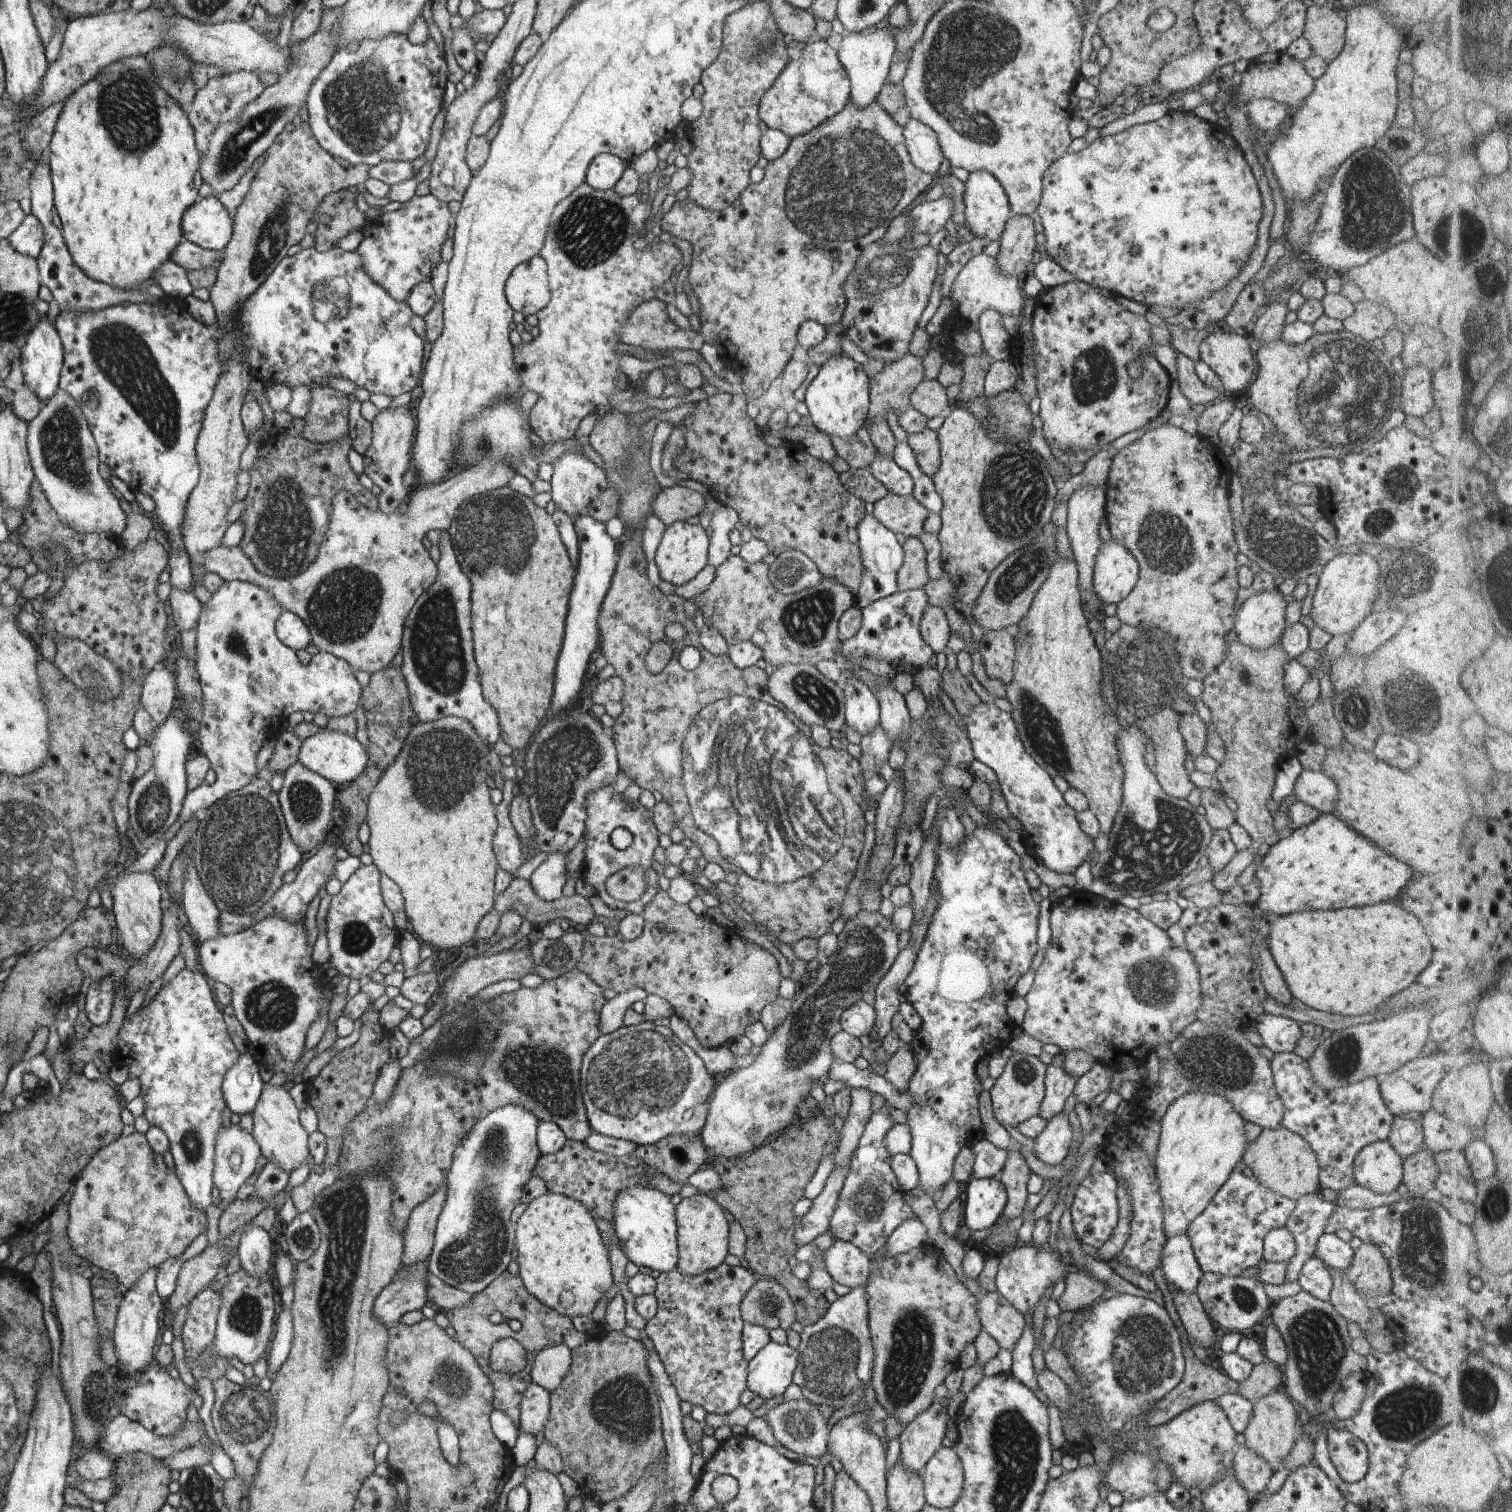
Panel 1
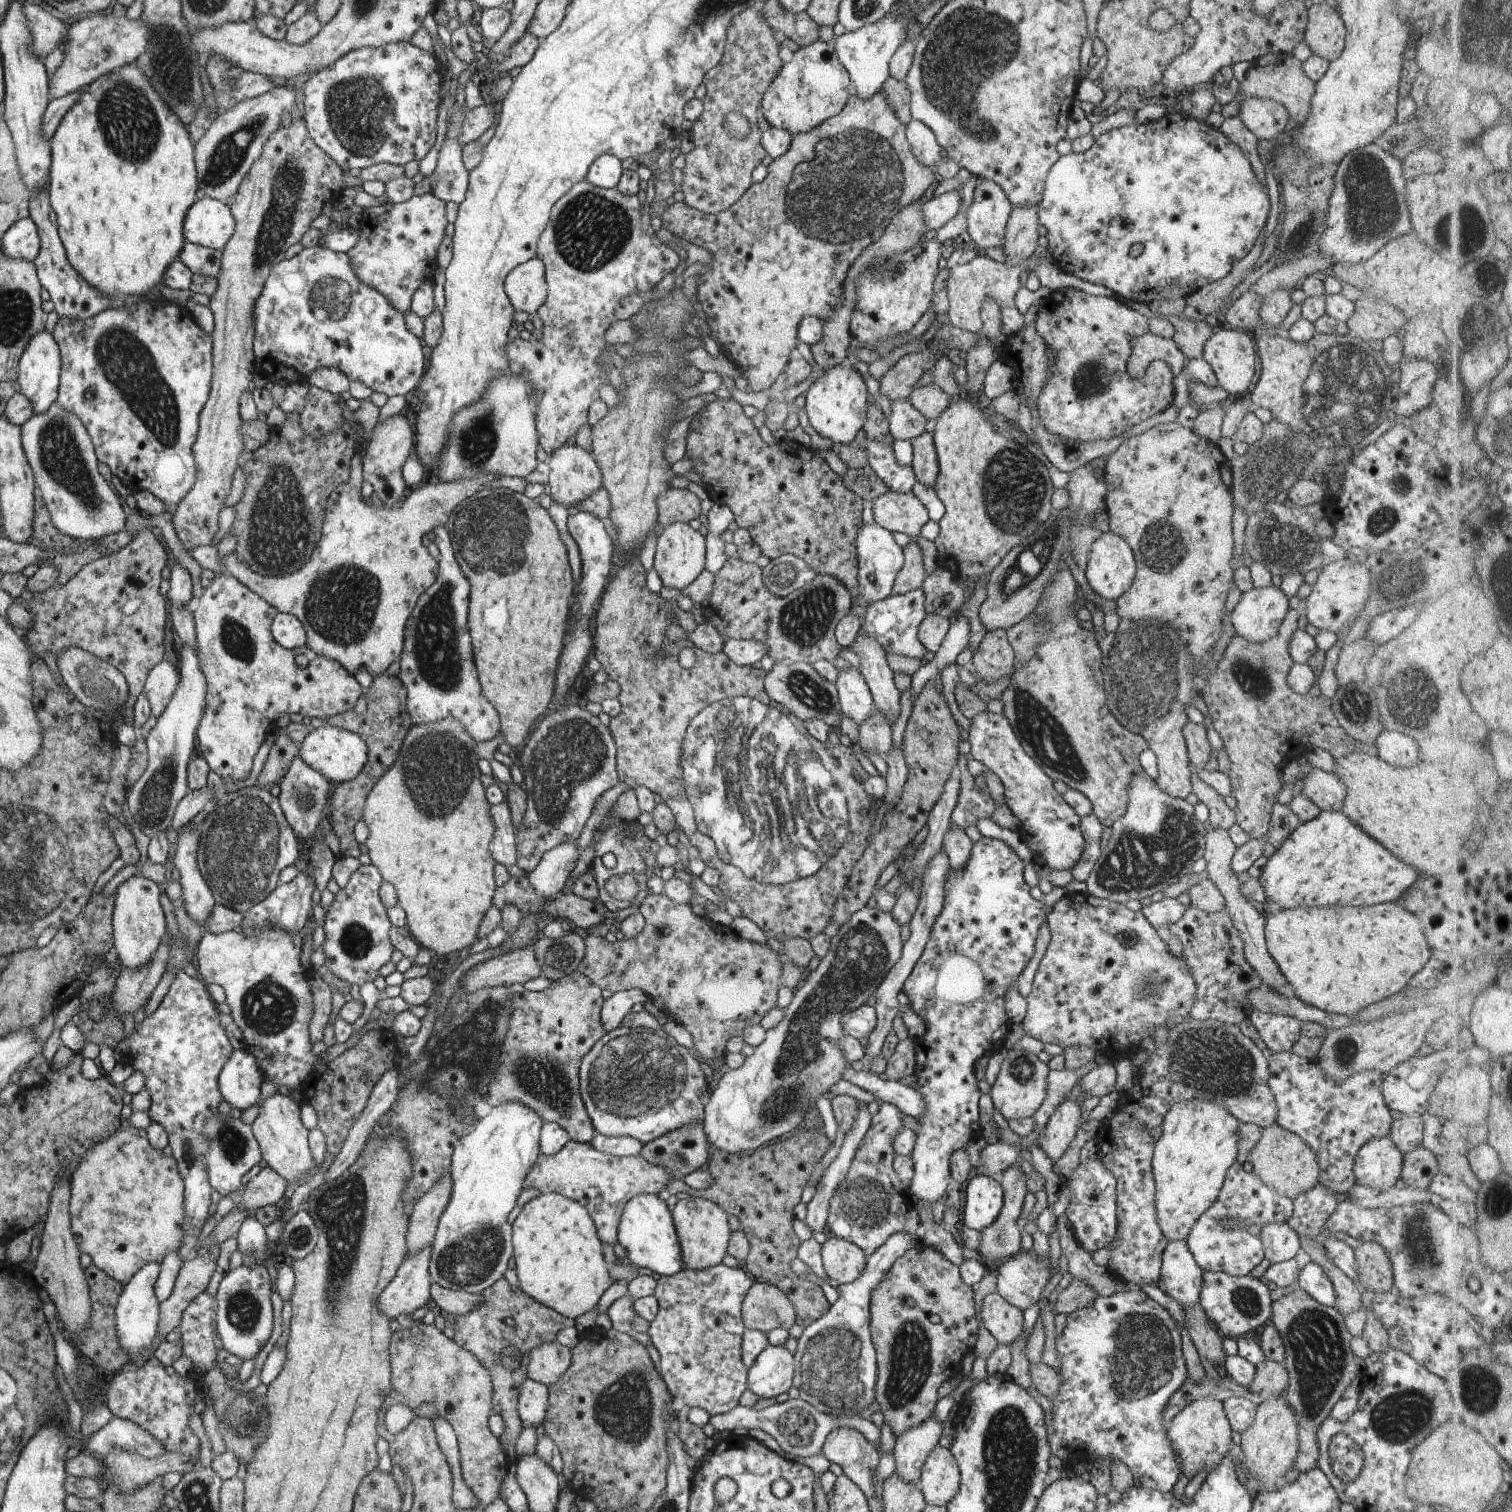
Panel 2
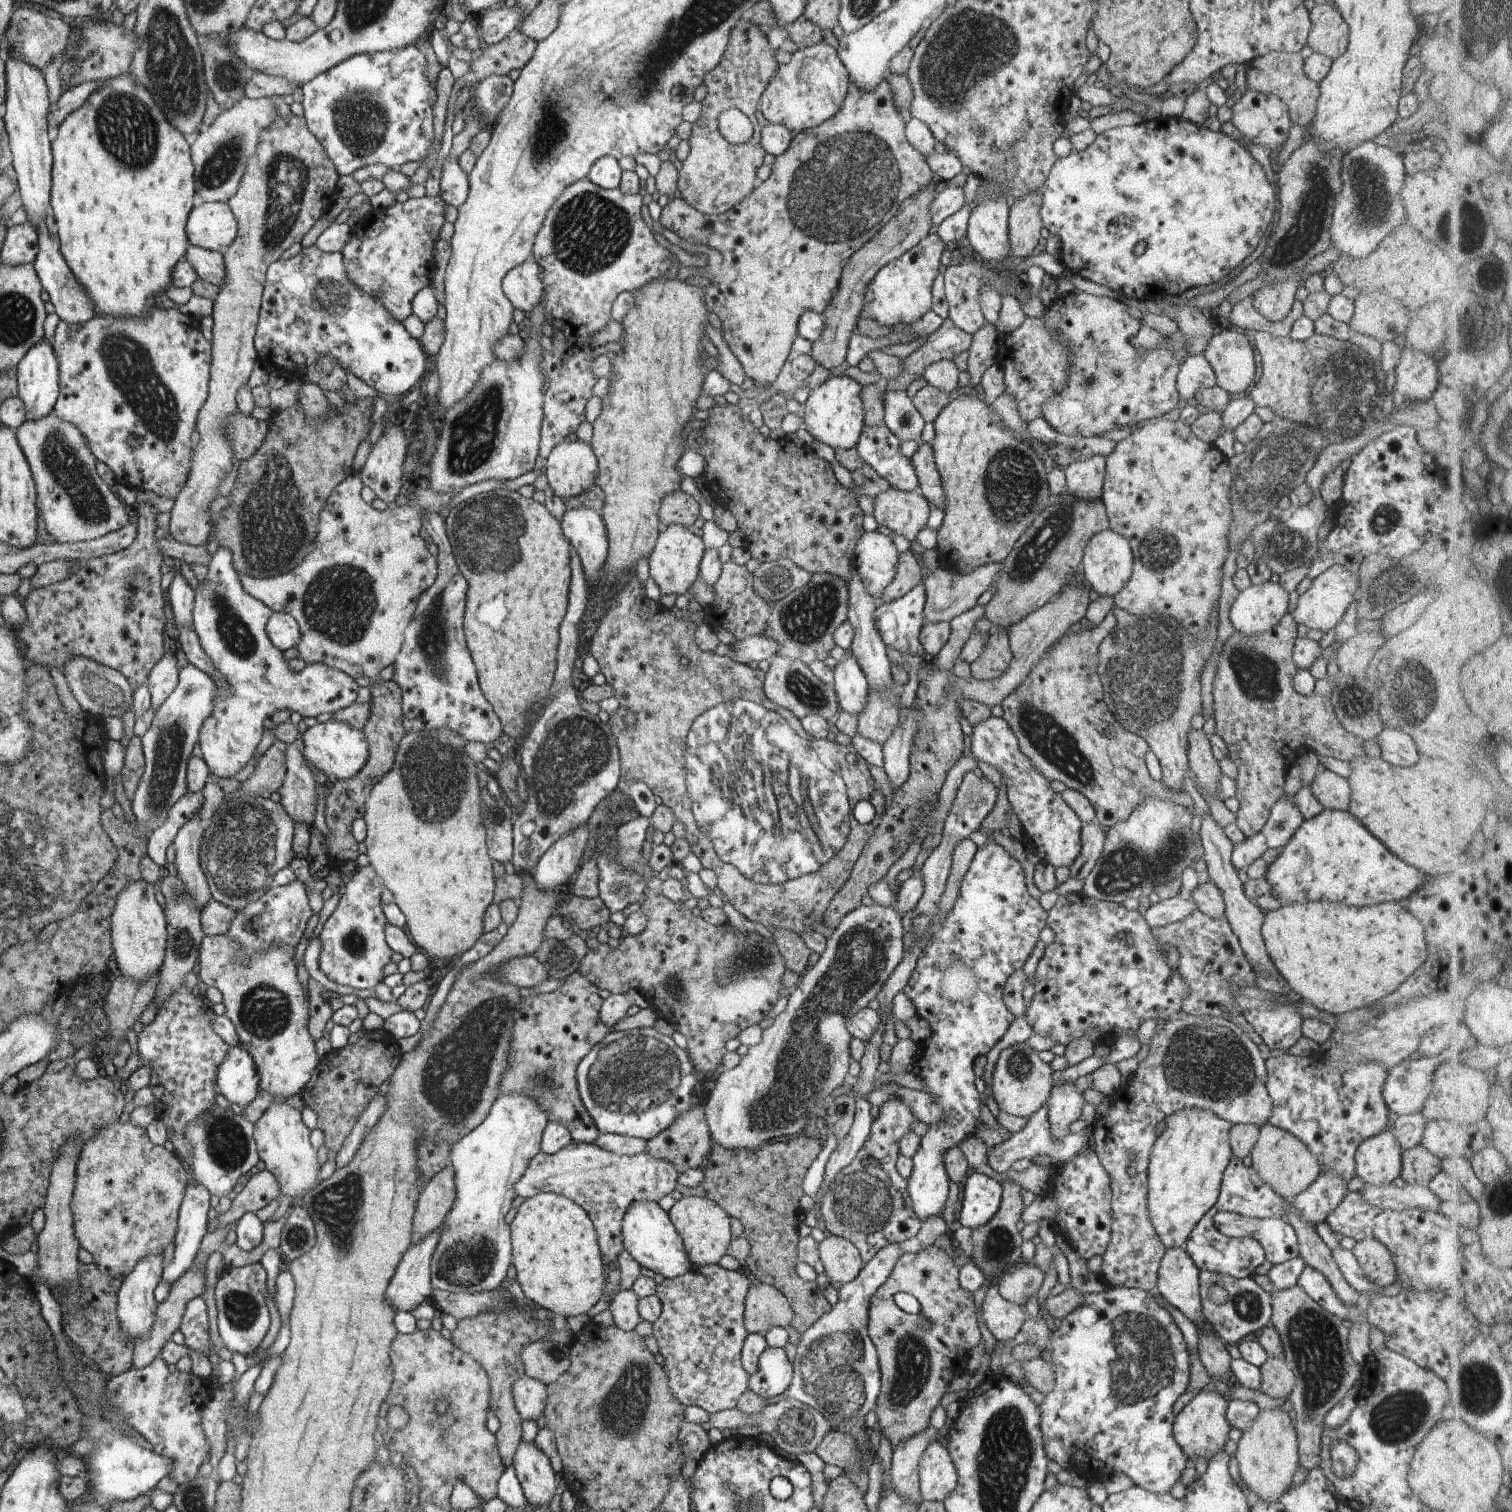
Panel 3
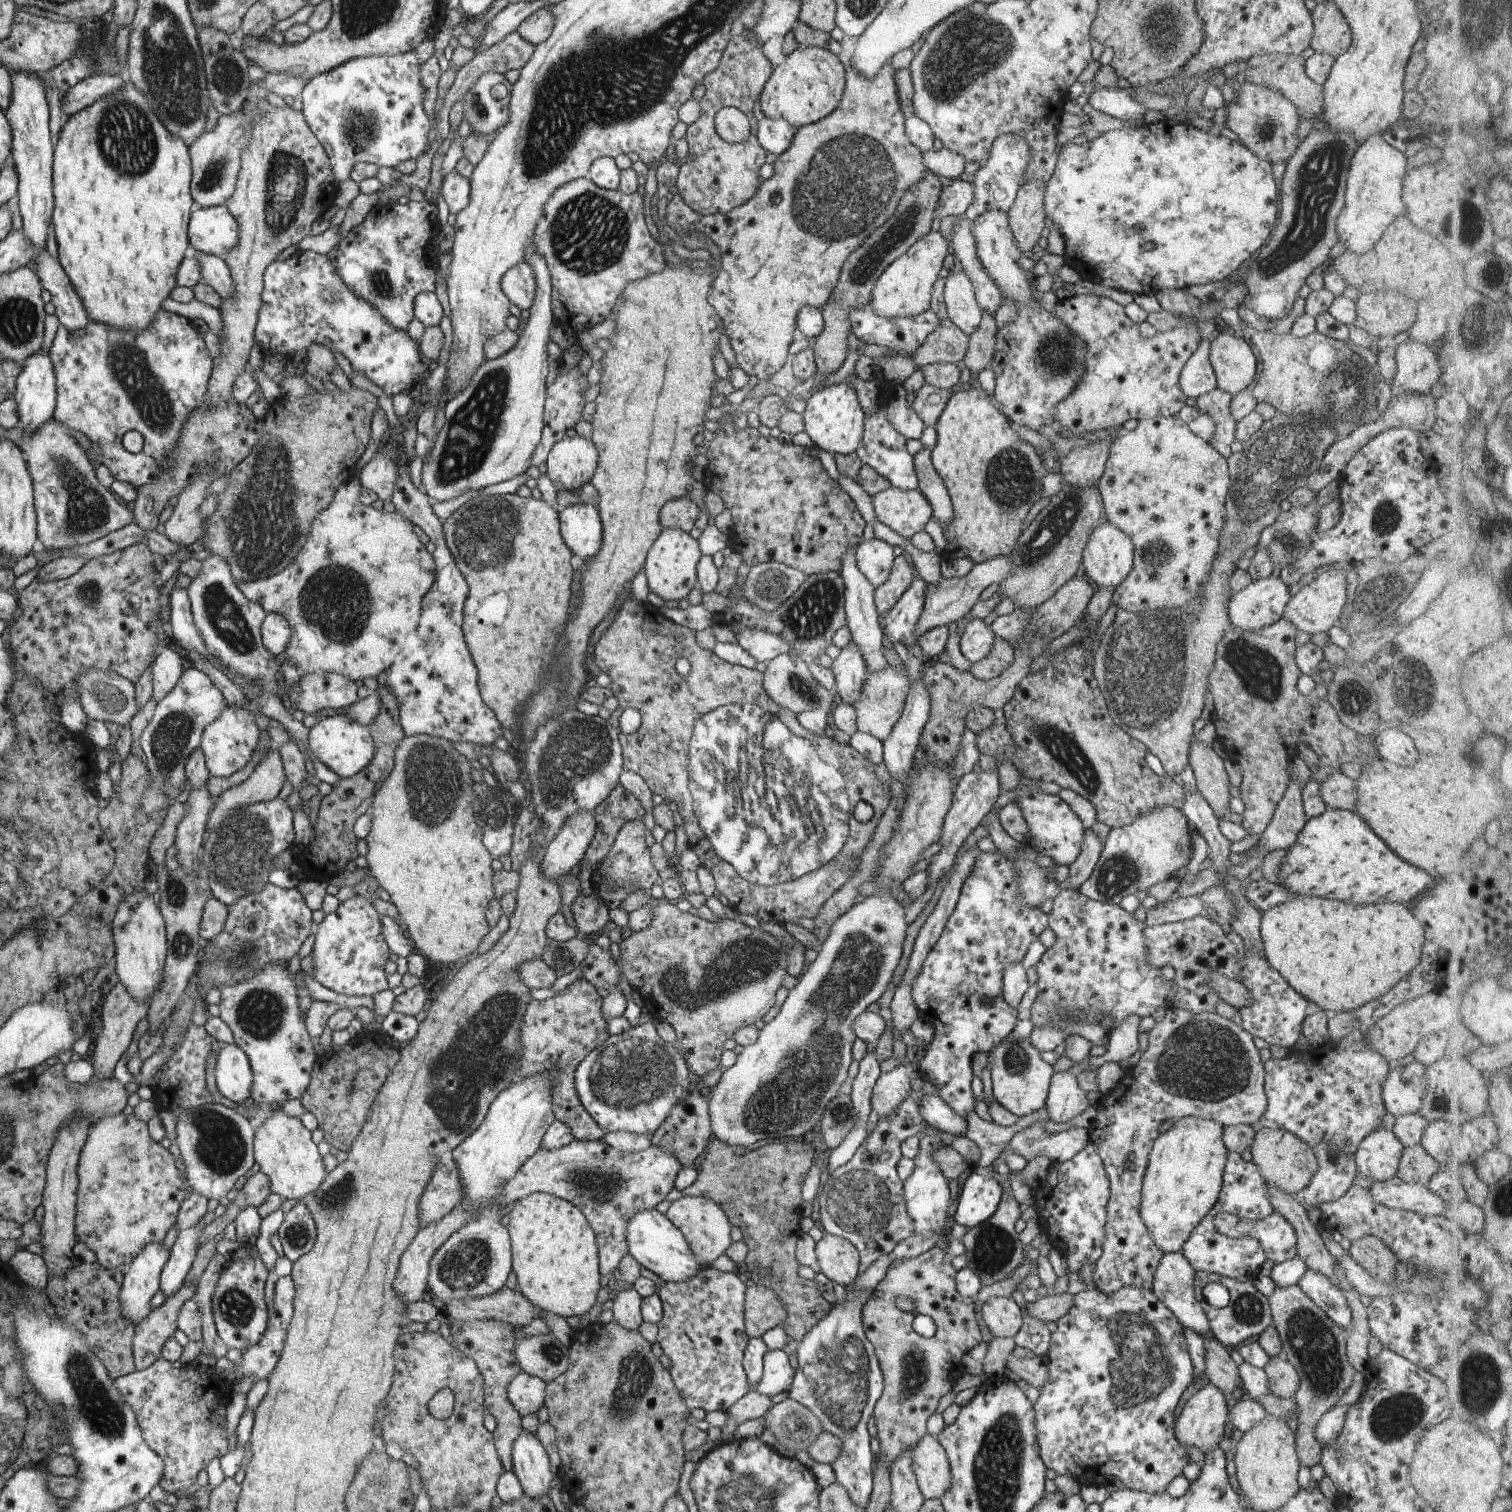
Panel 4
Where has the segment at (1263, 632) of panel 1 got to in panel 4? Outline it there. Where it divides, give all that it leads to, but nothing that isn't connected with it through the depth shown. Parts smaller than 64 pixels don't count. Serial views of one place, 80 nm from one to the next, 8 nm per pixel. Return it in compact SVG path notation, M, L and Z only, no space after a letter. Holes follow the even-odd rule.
M1280 577L1253 580L1227 602L1231 624L1243 631L1259 631L1283 617L1291 599L1288 585Z

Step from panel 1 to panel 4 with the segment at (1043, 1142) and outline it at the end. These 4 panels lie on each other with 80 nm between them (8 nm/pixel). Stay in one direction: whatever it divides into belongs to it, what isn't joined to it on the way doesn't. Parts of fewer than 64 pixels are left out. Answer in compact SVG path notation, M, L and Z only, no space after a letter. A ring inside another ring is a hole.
M1070 1071L1054 1073L1051 1078L1046 1108L1052 1122L1070 1122L1088 1108L1087 1092L1076 1081Z

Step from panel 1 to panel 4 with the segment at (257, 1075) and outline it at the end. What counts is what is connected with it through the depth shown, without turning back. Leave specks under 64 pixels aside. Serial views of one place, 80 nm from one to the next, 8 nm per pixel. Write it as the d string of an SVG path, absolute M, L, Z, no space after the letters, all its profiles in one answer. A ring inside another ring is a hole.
M225 1044L218 1054L216 1082L222 1096L234 1102L250 1101L253 1070L246 1053L236 1044Z

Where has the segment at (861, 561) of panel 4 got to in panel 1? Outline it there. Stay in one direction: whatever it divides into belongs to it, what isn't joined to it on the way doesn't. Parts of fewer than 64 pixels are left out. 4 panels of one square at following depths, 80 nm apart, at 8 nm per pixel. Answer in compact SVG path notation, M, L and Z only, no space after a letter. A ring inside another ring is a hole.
M865 515L857 524L859 536L859 549L861 552L864 572L862 573L861 585L855 596L855 604L861 609L878 599L894 594L899 590L897 585L897 572L902 566L905 552L903 546L898 543L896 533L884 526L874 515Z

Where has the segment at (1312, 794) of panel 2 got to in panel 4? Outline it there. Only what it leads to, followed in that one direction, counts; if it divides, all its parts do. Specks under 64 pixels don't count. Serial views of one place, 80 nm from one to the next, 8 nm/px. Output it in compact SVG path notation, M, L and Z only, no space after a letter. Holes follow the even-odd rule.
M1335 771L1319 787L1320 796L1327 807L1354 812L1358 798L1356 780Z

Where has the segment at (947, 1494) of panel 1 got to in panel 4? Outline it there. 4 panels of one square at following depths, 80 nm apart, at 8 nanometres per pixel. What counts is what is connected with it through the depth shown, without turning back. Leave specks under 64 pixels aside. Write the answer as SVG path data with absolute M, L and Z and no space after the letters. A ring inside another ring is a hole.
M931 1434L924 1435L914 1448L913 1469L925 1499L941 1499L952 1486L952 1473L944 1447Z

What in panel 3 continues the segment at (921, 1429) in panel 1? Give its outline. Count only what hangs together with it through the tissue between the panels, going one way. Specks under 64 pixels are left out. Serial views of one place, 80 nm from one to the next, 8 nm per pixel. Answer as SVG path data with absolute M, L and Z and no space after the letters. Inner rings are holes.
M929 1424L924 1430L893 1448L890 1479L901 1497L918 1504L923 1501L919 1489L919 1462L926 1447L937 1440L937 1437L937 1430Z

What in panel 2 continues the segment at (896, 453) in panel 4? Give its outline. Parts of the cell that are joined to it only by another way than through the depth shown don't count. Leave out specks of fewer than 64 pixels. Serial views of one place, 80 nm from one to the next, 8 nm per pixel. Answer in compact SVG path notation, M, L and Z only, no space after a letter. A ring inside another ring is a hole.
M885 437L884 439L865 438L865 449L867 450L867 462L876 473L876 476L886 484L890 491L897 493L912 493L913 486L917 484L915 472L911 466L902 466L893 453L893 438Z

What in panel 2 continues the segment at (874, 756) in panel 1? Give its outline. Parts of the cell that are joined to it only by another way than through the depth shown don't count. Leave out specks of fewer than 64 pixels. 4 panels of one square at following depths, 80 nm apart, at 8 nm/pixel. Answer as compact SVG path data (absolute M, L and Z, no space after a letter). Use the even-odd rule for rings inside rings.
M878 710L859 726L857 742L866 753L878 753L886 756L893 748L892 723Z

